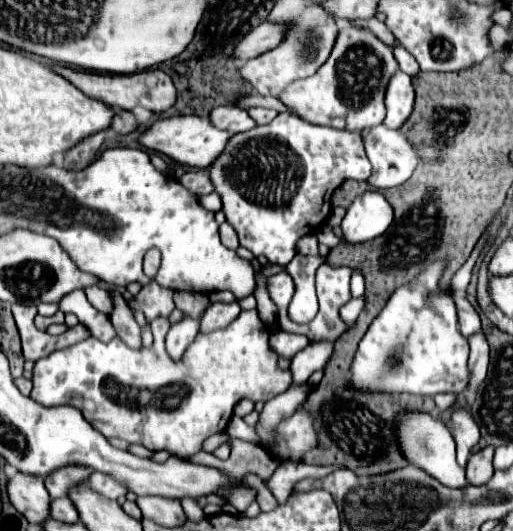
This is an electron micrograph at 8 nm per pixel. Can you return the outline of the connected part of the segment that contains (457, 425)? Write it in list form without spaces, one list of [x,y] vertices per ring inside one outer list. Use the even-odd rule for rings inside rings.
[[[458,407],[452,411],[452,437],[456,441],[456,458],[460,467],[466,467],[472,447],[480,441],[478,425],[472,419],[472,409]]]

